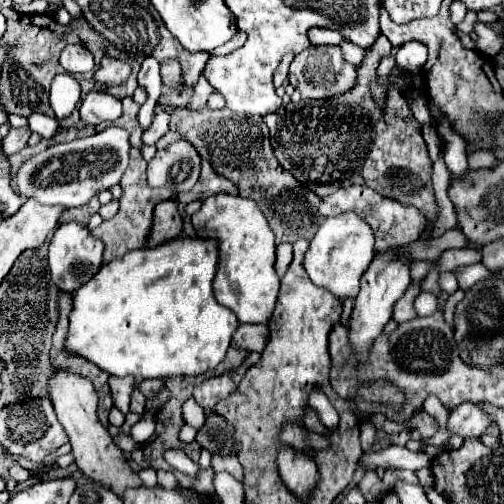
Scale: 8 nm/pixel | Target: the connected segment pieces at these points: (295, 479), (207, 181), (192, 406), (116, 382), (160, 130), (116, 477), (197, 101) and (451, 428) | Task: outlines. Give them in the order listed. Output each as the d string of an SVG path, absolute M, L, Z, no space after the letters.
M282 448L278 452L278 468L286 486L300 498L308 498L310 490L318 482L316 464L306 454L298 454L292 448Z
M202 158L202 174L200 174L200 182L194 186L194 190L188 190L188 192L182 192L178 196L180 202L188 204L192 200L206 200L208 196L216 194L216 192L230 192L230 194L238 194L238 186L234 186L234 182L230 180L224 180L220 178L220 174L216 174L216 170L210 168L210 164Z
M190 398L190 400L184 402L182 412L184 412L184 420L186 420L186 424L190 424L190 426L194 426L194 428L200 428L202 422L204 422L204 418L206 418L204 410L196 404L194 398Z
M110 376L108 378L108 384L110 384L110 392L112 392L112 400L114 400L114 406L128 414L128 408L130 408L130 394L134 390L134 378L126 376L126 378L118 378L118 376Z
M158 110L154 114L154 122L148 130L144 130L144 136L142 136L142 144L144 146L152 146L156 144L166 132L168 132L168 124L170 124L170 114L166 114L164 110Z
M66 370L54 372L54 376L50 380L50 396L52 396L56 416L70 438L74 462L82 474L86 474L94 482L100 482L102 486L108 486L110 490L114 490L114 494L120 494L120 498L122 498L124 490L144 486L140 482L140 478L136 476L136 472L130 468L122 450L112 442L108 428L100 424L100 420L96 416L98 396L94 392L94 386L90 386L90 380L76 376L72 372L66 372Z
M200 76L198 84L194 86L194 96L192 96L192 102L188 104L188 108L204 106L204 104L206 104L206 98L208 98L212 92L216 92L216 90L214 90L214 86L212 86L204 76Z
M464 402L450 412L446 430L462 438L478 438L480 434L484 434L488 424L490 418L478 406L474 406L472 402Z

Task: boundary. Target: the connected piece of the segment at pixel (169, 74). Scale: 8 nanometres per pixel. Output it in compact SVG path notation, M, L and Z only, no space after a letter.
M166 60L166 62L162 64L160 74L162 74L162 82L164 82L166 86L172 86L172 88L176 88L176 90L182 90L182 76L180 76L180 64L178 64L178 62Z

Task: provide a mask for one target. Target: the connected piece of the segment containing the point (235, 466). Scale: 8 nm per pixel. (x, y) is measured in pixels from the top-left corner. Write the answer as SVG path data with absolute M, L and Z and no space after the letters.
M214 454L214 456L212 456L212 468L214 468L214 472L228 472L228 474L234 476L238 482L242 482L242 478L244 478L242 466L240 466L240 462L238 462L238 458L236 458L234 454L230 454L230 456Z

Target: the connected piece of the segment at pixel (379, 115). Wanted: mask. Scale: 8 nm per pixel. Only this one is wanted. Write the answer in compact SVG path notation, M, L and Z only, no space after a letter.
M380 36L372 50L366 52L366 60L358 68L358 84L350 92L328 100L284 104L276 112L266 114L264 122L270 130L270 144L280 166L304 186L336 184L336 188L340 188L366 184L382 196L416 206L434 224L438 206L430 182L432 160L418 120L400 90L386 94L386 108L382 110L378 110L378 104L370 98L370 78L376 74L380 56L390 54L390 50L392 44L388 38Z

